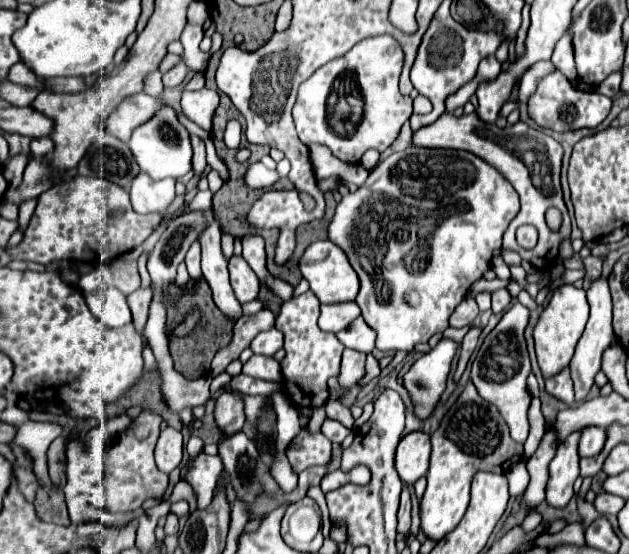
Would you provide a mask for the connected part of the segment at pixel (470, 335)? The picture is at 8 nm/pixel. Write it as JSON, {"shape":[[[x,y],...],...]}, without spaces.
{"shape":[[[471,328],[471,330],[465,334],[465,338],[463,338],[463,342],[461,342],[459,364],[457,364],[457,370],[455,370],[455,376],[453,376],[455,382],[459,382],[459,378],[461,378],[463,370],[465,370],[465,366],[467,366],[467,360],[469,360],[469,356],[473,354],[473,350],[475,350],[475,346],[477,346],[479,334],[481,334],[481,328]]]}

